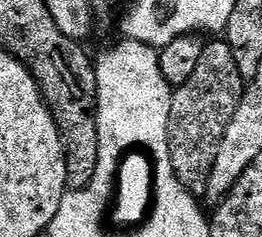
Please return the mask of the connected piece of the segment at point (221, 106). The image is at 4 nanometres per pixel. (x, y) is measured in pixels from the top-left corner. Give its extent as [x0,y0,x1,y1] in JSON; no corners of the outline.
[168,38,246,193]

